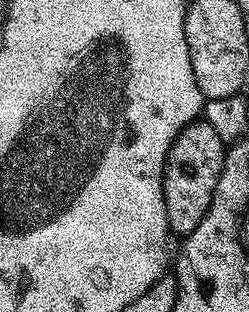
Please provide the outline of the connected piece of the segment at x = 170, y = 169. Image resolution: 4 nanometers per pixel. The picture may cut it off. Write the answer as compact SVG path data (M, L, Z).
M196 118L184 126L171 143L167 165L163 168L163 197L167 227L182 238L197 230L197 222L205 218L209 202L217 190L217 178L223 169L225 143L204 118Z

